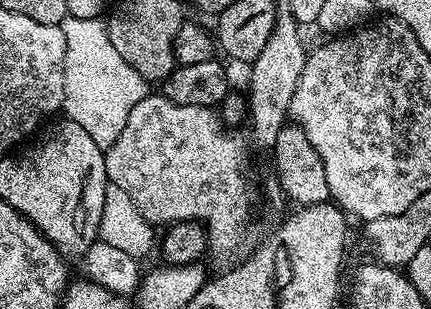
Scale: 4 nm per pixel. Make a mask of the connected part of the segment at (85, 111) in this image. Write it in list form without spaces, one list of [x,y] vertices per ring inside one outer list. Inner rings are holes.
[[[69,16],[60,25],[62,34],[66,38],[66,62],[64,63],[66,86],[62,112],[67,119],[78,122],[78,126],[82,126],[82,130],[86,130],[90,138],[111,142],[114,138],[118,138],[118,134],[122,134],[122,126],[126,126],[126,118],[130,118],[130,110],[134,110],[134,106],[138,106],[138,102],[142,102],[142,98],[149,95],[150,88],[140,77],[138,70],[134,70],[134,66],[130,66],[130,62],[126,62],[126,58],[118,54],[118,50],[114,50],[107,31],[88,33],[80,32],[80,28],[82,28],[82,21],[73,16]]]

